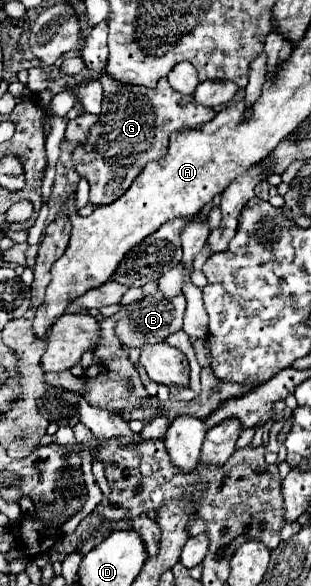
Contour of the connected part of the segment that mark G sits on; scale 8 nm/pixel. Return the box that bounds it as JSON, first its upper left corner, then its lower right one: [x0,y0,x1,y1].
[71,71,217,207]

